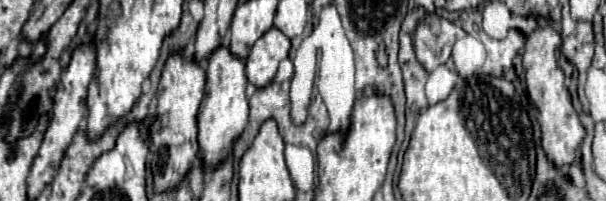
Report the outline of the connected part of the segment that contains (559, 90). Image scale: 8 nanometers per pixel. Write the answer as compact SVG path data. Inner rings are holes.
M536 28L530 36L526 36L524 48L524 70L526 70L526 90L532 104L538 108L538 122L542 130L542 148L550 162L556 162L556 168L570 166L576 158L576 152L586 136L584 126L578 120L578 114L572 106L570 92L564 86L564 74L558 68L558 50L560 50L560 34L552 28Z

